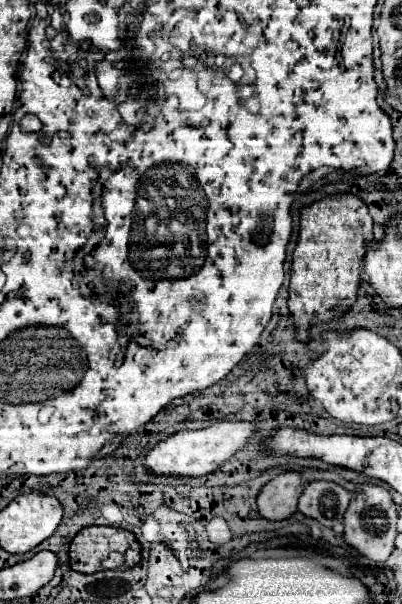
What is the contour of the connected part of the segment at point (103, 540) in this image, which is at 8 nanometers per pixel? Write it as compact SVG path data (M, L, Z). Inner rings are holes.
M85 527L69 547L69 565L79 573L103 571L103 561L109 553L121 553L125 563L119 569L131 569L141 561L141 545L131 531L119 527Z

